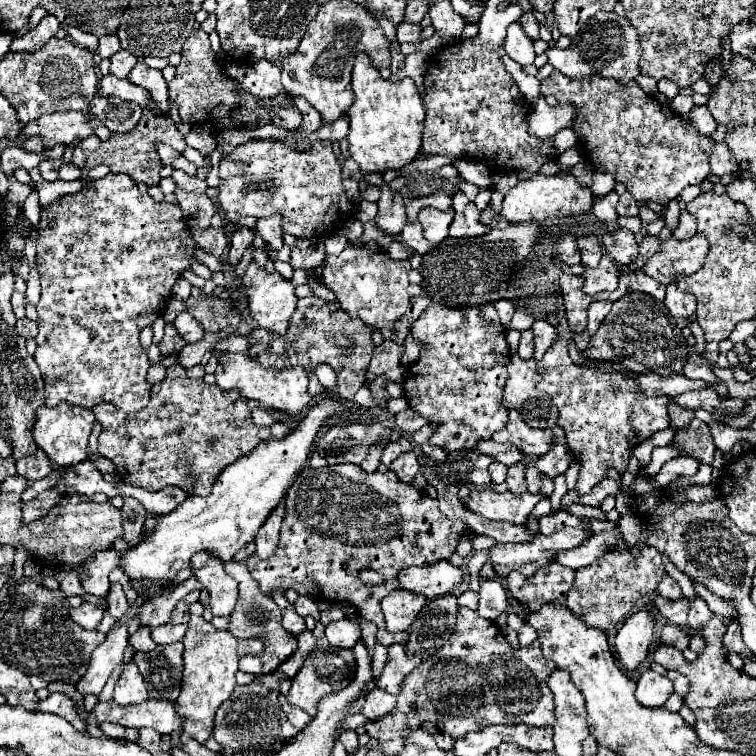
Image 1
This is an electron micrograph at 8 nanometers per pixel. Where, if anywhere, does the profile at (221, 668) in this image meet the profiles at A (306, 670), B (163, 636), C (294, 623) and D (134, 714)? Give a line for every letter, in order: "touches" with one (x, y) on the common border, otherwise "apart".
A: apart
B: touches (184, 632)
C: apart
D: touches (178, 714)

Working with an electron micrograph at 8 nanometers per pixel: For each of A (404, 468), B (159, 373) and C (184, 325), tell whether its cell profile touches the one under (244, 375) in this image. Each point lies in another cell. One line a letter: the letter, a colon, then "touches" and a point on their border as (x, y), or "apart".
A: apart
B: apart
C: apart

